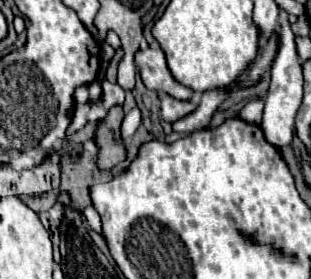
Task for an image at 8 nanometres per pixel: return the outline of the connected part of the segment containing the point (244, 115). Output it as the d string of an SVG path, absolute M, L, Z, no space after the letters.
M257 99L257 101L247 103L247 105L241 109L239 117L241 117L243 121L249 121L249 123L261 123L261 113L263 113L263 99Z

